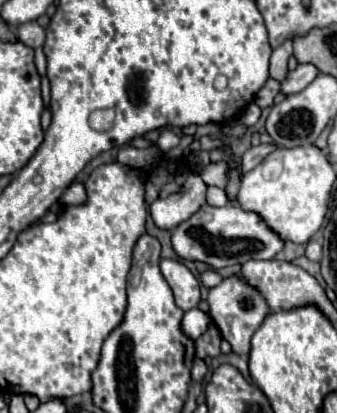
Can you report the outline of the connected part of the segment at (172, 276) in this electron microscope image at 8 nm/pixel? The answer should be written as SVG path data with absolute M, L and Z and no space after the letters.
M160 259L160 271L174 293L176 305L182 311L188 311L198 305L198 301L200 301L198 279L192 275L192 271L182 261Z

